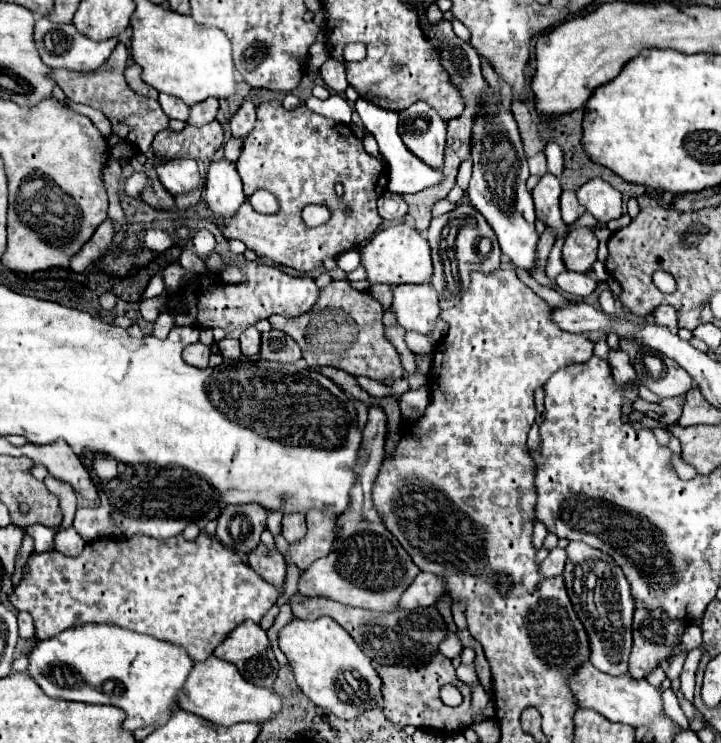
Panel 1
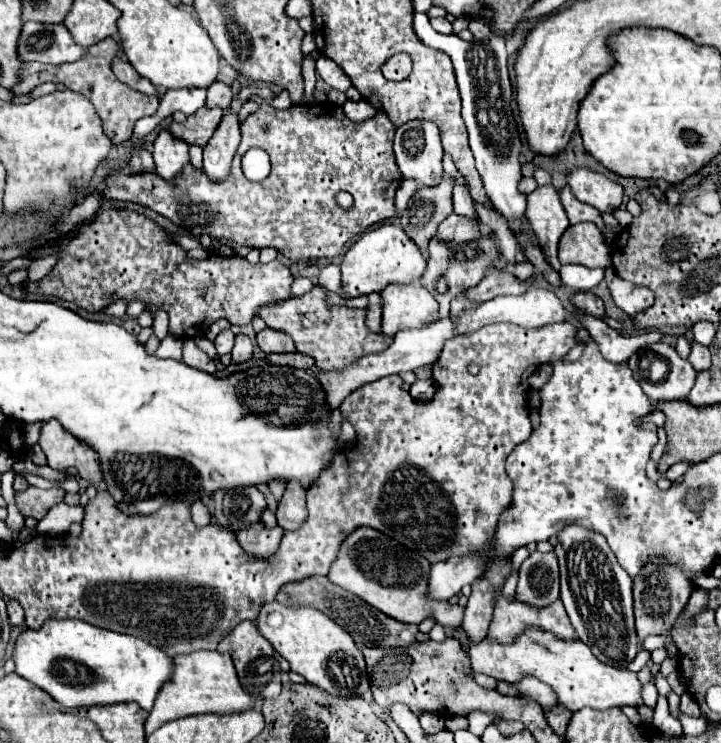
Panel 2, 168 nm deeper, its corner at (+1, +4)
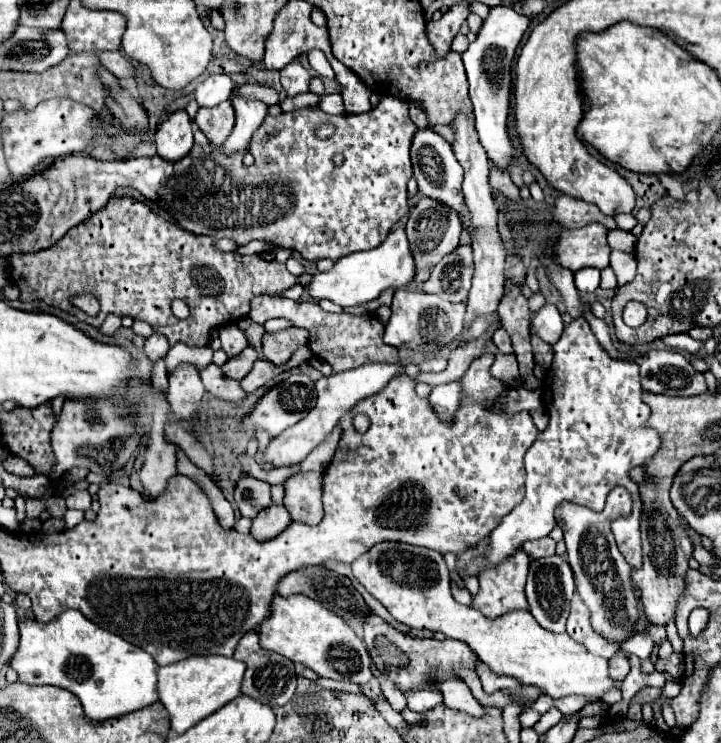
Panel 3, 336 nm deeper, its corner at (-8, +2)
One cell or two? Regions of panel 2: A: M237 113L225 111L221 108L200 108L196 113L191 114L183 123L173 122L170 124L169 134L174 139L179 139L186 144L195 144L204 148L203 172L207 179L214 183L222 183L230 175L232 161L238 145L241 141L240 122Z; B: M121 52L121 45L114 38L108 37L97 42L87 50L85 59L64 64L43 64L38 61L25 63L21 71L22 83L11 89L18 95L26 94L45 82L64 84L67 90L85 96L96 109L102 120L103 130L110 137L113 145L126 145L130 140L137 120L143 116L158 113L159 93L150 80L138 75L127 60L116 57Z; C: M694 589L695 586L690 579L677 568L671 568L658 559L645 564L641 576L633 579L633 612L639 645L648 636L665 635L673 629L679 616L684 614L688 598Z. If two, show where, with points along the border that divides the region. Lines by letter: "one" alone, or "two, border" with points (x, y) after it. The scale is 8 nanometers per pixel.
A: two, border (225, 111), (211, 138), (204, 147)
B: two, border (117, 57), (111, 62), (111, 70), (121, 81), (138, 91), (158, 97)
C: one

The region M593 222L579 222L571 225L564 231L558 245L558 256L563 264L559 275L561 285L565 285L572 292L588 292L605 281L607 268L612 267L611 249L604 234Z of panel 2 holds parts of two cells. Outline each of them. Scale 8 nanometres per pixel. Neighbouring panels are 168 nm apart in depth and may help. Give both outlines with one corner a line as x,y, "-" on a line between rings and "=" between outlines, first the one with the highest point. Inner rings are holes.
579,222
568,227
558,245
560,262
586,268
612,267
611,249
601,230
593,222
=
562,265
559,271
561,285
572,292
588,292
605,281
605,268
586,268
582,265

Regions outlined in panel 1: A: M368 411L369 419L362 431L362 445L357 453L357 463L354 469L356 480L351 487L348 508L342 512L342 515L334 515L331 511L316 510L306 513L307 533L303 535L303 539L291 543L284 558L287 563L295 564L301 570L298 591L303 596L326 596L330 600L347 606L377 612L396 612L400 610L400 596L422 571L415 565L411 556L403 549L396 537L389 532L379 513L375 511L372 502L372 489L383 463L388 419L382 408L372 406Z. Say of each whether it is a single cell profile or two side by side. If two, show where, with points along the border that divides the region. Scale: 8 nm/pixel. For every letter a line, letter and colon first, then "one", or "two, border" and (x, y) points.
A: two, border (338, 515), (335, 523), (335, 538), (329, 551), (323, 557), (317, 558), (302, 573)

